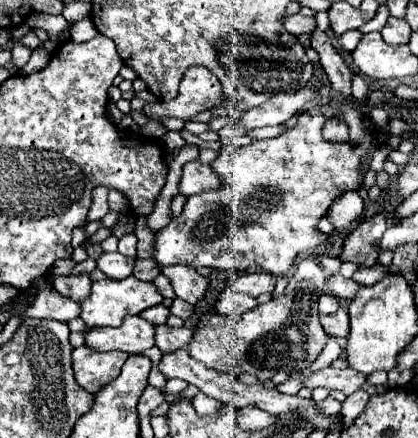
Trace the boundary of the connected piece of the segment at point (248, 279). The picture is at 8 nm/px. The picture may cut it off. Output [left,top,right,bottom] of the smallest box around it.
[235,272,275,296]

